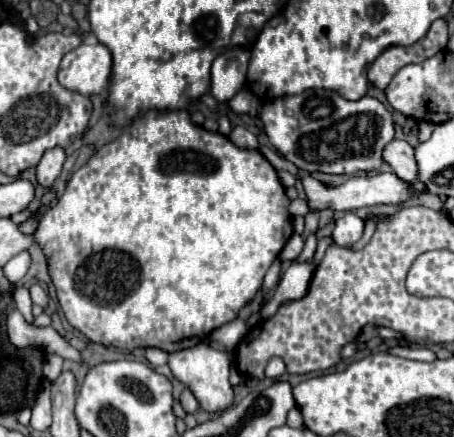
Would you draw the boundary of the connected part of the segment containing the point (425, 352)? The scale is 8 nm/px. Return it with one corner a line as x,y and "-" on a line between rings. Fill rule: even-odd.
395,345
395,347
389,347
387,353
401,355
405,359
419,359
419,361
435,359
435,353
431,349
427,349
427,347
401,347
401,345

